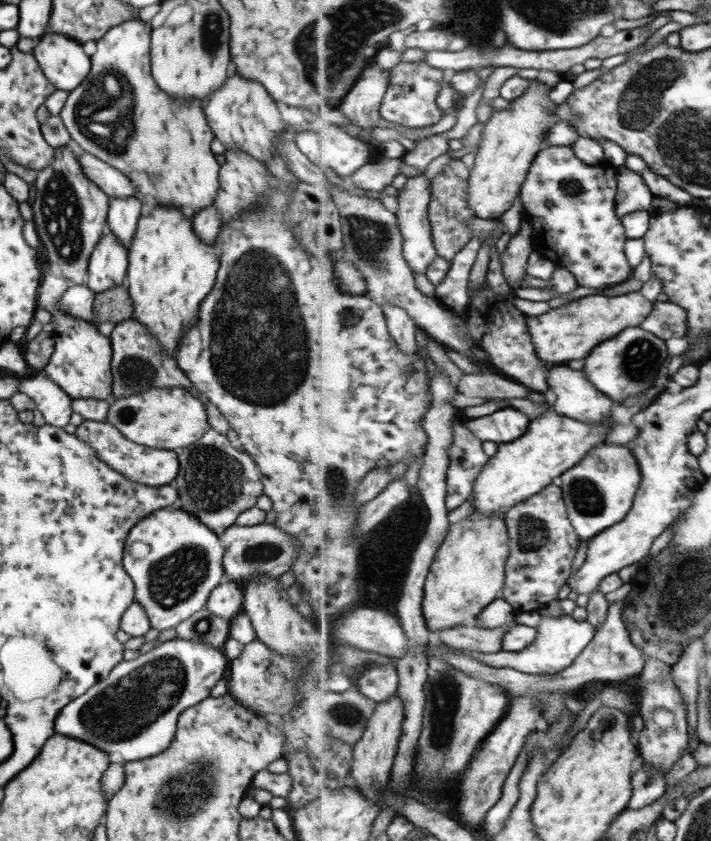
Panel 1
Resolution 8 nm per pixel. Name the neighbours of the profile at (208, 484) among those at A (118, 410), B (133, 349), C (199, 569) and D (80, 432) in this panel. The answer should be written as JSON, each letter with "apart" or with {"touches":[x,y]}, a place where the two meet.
{"A":{"touches":[195,440]},"B":{"touches":[217,431]},"C":{"touches":[197,518]},"D":{"touches":[178,466]}}

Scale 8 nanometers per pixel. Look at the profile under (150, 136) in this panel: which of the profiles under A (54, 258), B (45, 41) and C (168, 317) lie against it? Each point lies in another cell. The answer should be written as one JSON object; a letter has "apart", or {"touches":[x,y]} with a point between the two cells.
{"A":{"touches":[75,146]},"B":{"touches":[85,77]},"C":{"touches":[174,206]}}

